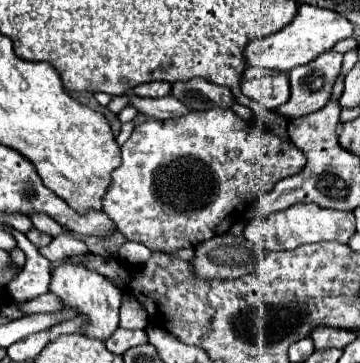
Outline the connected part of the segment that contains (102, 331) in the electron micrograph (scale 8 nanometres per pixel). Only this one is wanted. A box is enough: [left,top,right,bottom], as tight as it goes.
[50,264,120,340]

